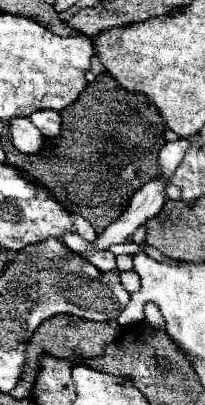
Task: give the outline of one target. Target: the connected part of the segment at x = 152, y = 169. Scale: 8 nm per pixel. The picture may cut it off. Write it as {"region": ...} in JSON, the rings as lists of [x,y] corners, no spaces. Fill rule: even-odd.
{"region":[[[109,73],[97,75],[97,79],[85,87],[81,97],[77,97],[73,105],[67,105],[67,109],[61,111],[61,117],[61,135],[55,139],[45,139],[43,147],[29,155],[27,173],[39,179],[67,211],[85,217],[99,235],[101,229],[121,217],[129,199],[139,187],[149,183],[153,177],[159,177],[157,153],[161,145],[165,145],[165,121],[147,97],[129,93]]]}

